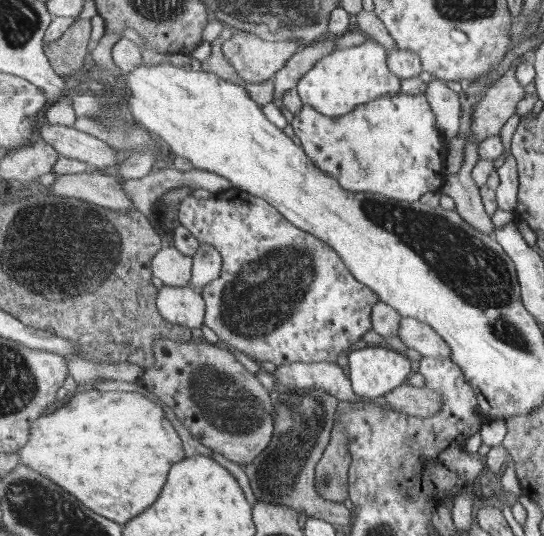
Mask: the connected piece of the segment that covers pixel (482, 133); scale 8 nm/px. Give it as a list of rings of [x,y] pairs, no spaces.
[[[524,55],[518,56],[510,68],[485,92],[483,99],[476,104],[474,122],[474,143],[481,143],[488,137],[500,135],[506,121],[516,114],[518,101],[524,99],[524,85],[516,77],[517,64],[526,61]]]

